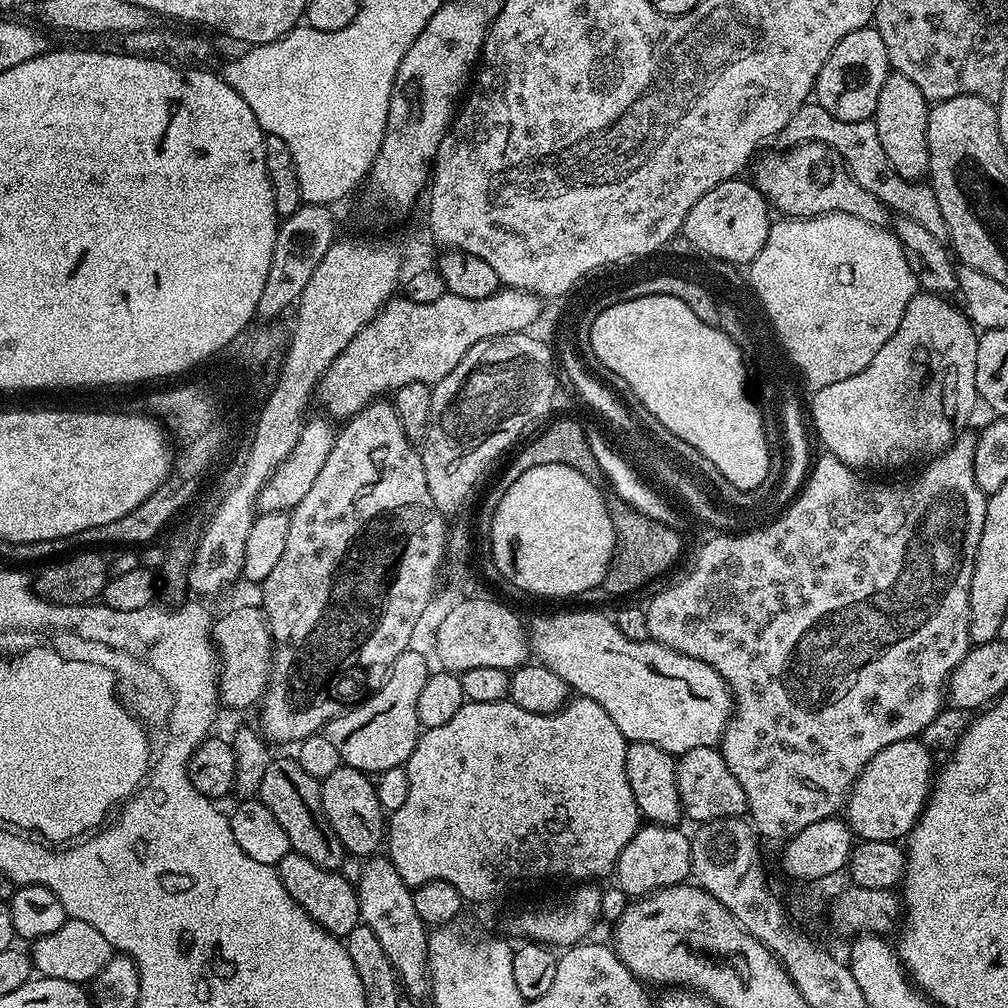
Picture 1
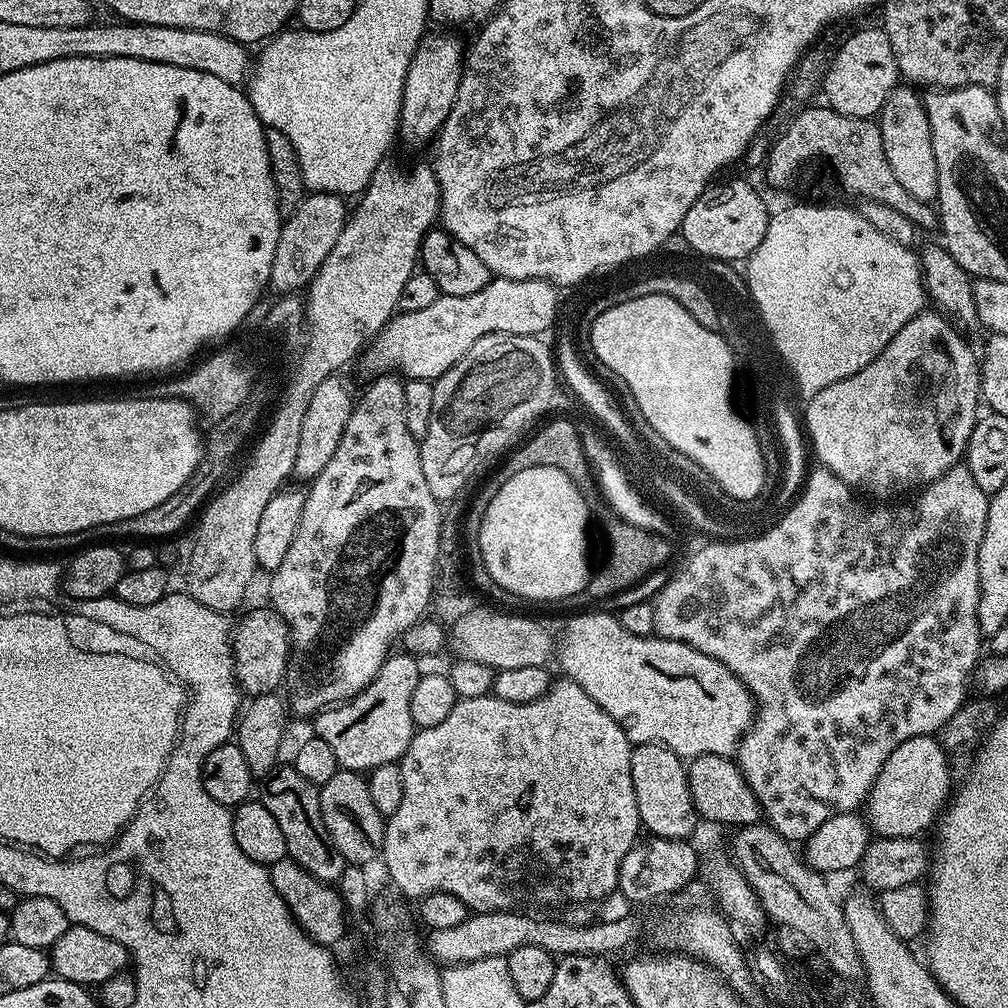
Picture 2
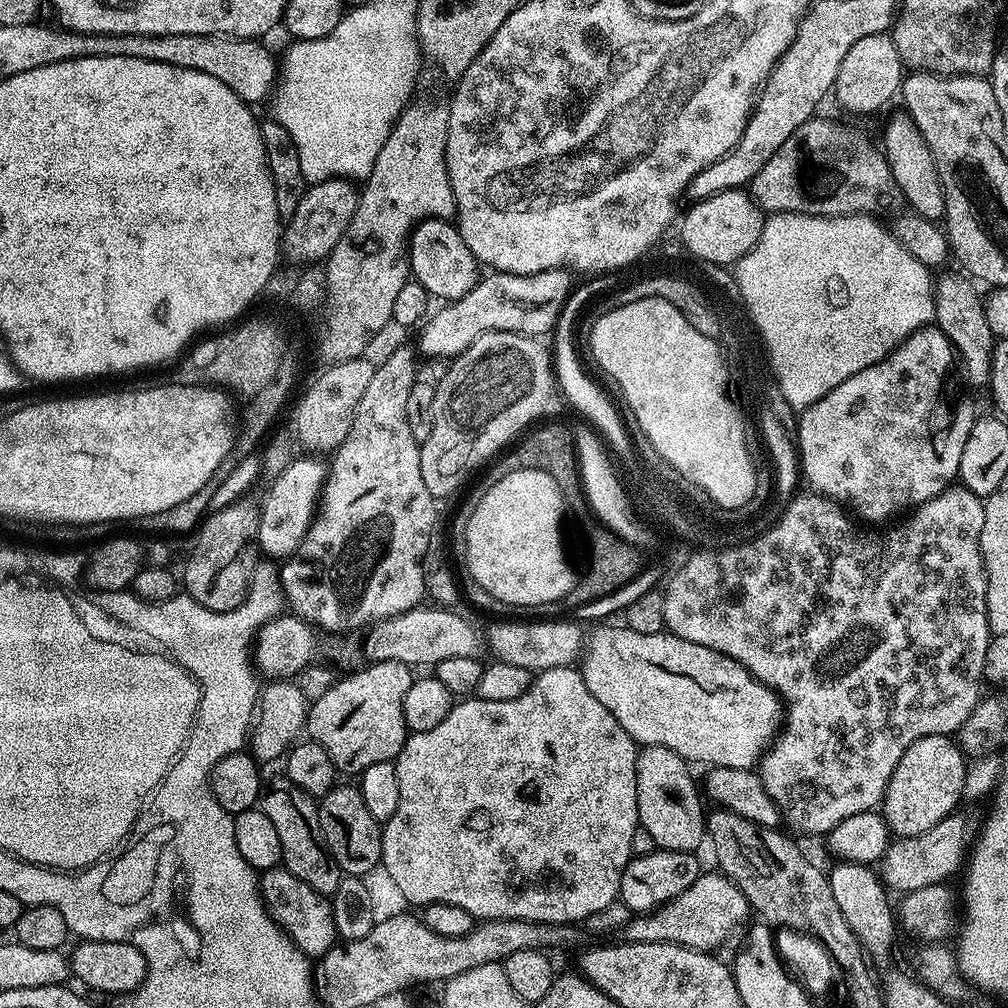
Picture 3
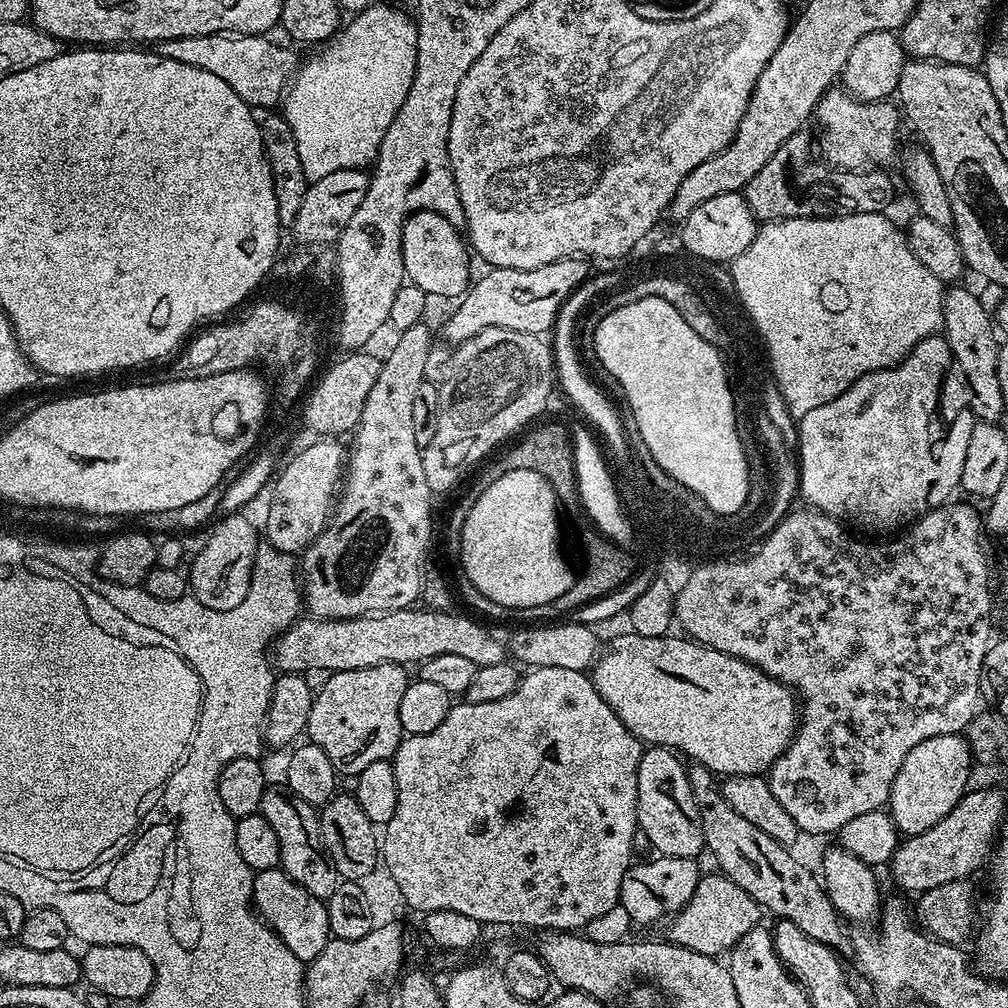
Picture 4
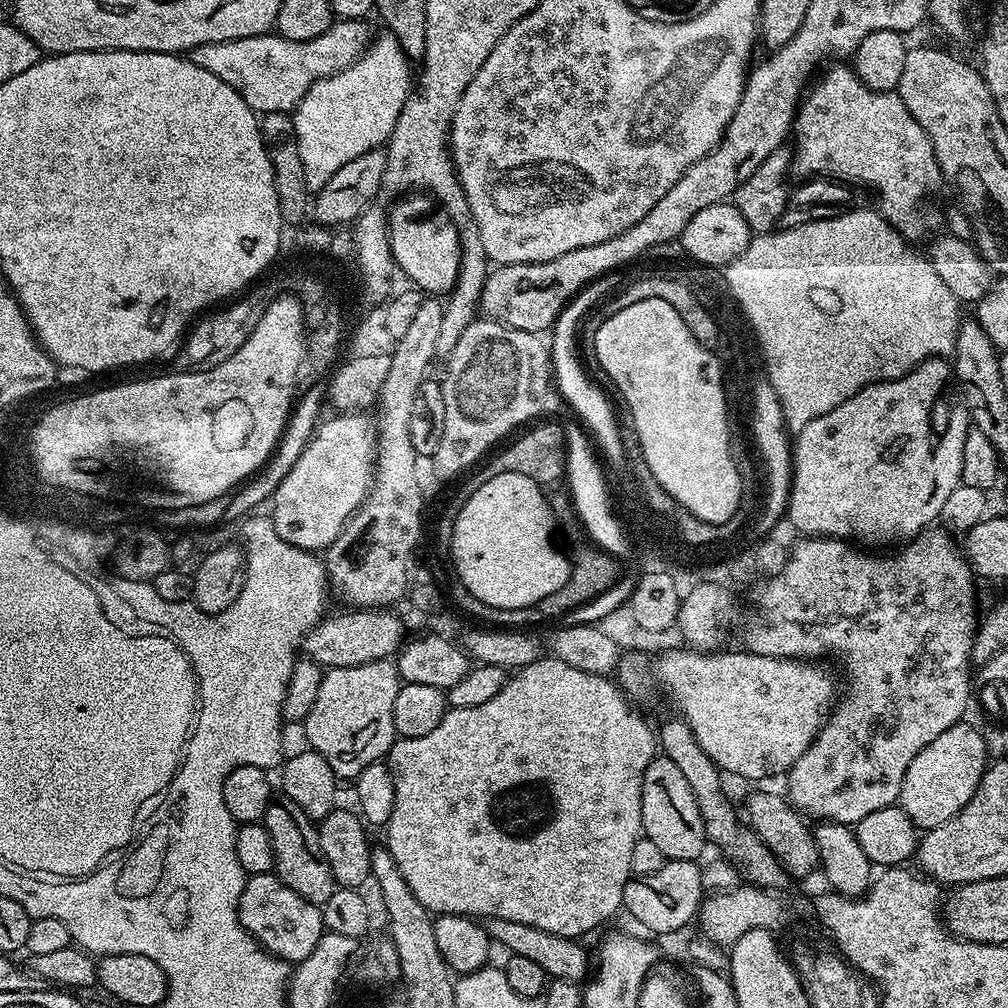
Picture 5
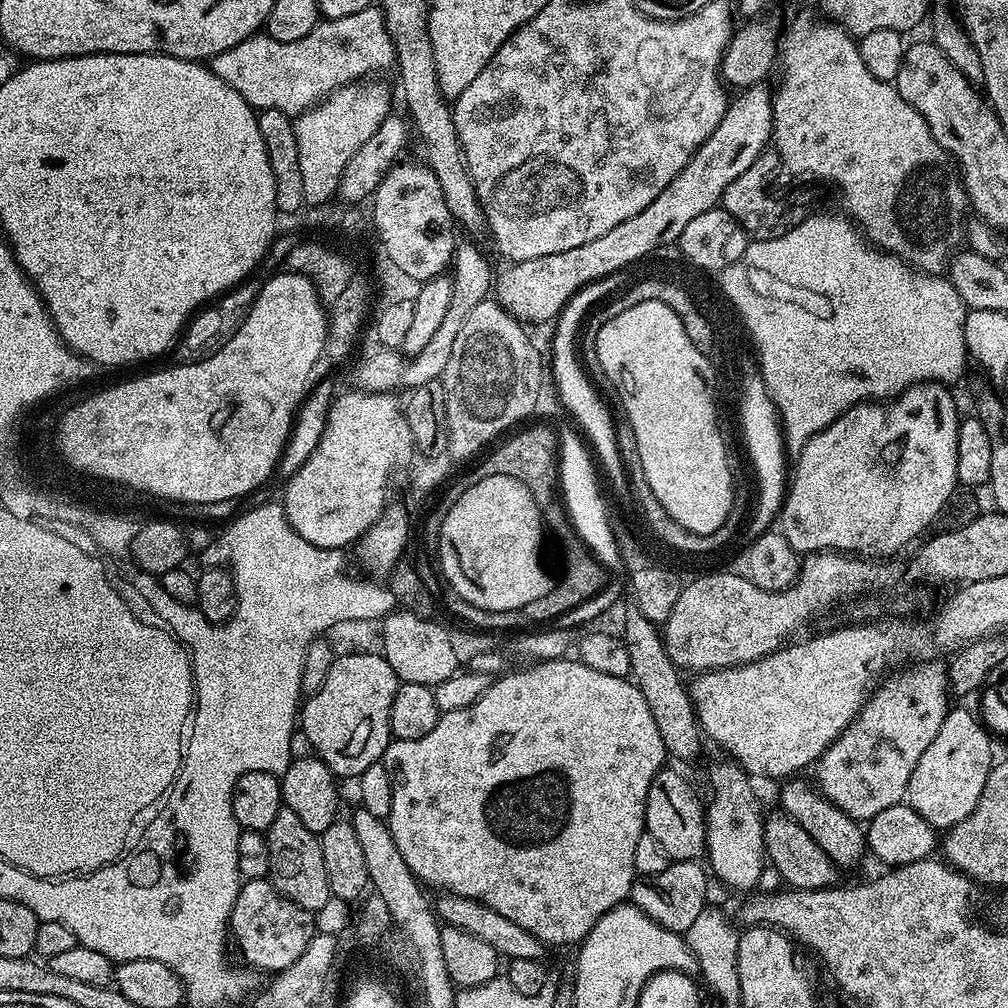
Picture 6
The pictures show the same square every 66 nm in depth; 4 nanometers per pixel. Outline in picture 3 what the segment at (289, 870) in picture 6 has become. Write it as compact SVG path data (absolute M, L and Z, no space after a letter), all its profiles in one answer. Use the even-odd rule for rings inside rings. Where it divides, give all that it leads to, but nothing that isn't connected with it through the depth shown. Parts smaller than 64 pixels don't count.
M280 774L277 780L263 785L258 801L260 811L274 822L278 829L278 838L282 841L283 867L290 870L296 878L302 878L308 886L314 886L322 895L331 897L338 890L338 882L342 875L338 862L332 857L326 838L320 825L320 810L317 801L302 786L289 780L287 775Z

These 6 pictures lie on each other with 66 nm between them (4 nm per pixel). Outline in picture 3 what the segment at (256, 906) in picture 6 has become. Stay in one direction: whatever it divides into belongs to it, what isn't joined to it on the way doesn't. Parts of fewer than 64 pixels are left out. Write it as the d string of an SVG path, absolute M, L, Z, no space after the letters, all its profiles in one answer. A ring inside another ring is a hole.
M283 866L263 869L259 881L260 893L273 919L307 956L319 958L336 947L338 937L329 897L314 890L314 886L308 886L306 882L302 882L302 878L296 878L294 874L290 874L290 870Z

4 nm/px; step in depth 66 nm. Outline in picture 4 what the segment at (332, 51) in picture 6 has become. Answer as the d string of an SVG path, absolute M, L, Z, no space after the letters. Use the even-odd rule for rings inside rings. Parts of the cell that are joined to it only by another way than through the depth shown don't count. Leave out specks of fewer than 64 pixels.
M198 34L197 36L187 36L186 38L170 38L169 40L159 41L158 51L161 56L170 58L174 62L182 62L182 66L194 66L194 70L206 70L209 74L215 74L218 78L222 78L222 82L226 82L226 86L230 86L230 90L234 90L234 94L238 94L238 98L242 98L242 102L246 102L253 109L268 108L264 110L272 110L272 108L281 103L282 97L285 95L286 89L289 87L290 81L294 75L294 69L297 67L298 60L292 57L292 52L288 48L279 48L276 44L268 41L267 35L245 36L243 34Z

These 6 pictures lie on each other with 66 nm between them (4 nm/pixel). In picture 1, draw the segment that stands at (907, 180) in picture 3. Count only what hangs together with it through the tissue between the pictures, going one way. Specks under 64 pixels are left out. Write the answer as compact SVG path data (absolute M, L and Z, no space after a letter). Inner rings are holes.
M889 71L886 82L882 86L882 94L878 94L878 106L874 123L878 130L878 142L882 142L882 150L886 150L886 158L891 171L897 172L907 180L919 181L928 171L928 110L930 101L898 71Z

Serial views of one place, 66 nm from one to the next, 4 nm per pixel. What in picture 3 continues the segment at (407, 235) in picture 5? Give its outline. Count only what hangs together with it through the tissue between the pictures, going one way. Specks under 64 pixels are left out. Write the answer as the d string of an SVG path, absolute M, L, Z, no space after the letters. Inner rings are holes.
M425 219L413 228L408 242L408 265L411 275L428 291L429 297L437 296L440 302L462 299L482 279L476 255L466 246L460 229L448 220Z

